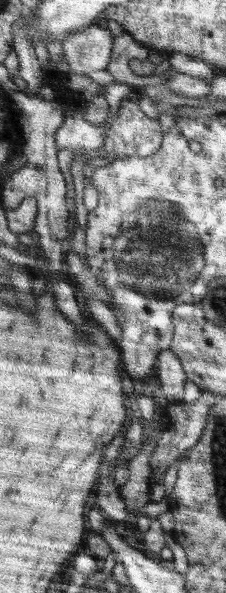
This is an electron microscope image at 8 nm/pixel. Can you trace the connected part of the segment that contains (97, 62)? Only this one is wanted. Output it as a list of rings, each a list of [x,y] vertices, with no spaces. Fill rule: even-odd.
[[[97,24],[69,32],[59,42],[71,70],[78,74],[104,70],[112,56],[113,39],[110,31]]]

